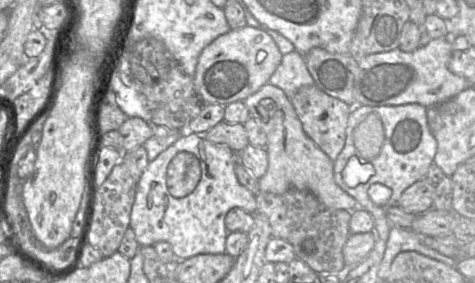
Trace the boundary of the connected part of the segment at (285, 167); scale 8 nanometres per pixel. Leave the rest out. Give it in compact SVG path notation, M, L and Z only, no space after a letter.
M267 83L243 102L250 117L261 126L267 136L265 150L268 155L268 168L259 179L261 192L280 195L290 188L296 188L310 191L331 209L353 211L357 208L357 201L334 180L334 161L304 132L302 123L283 90Z

